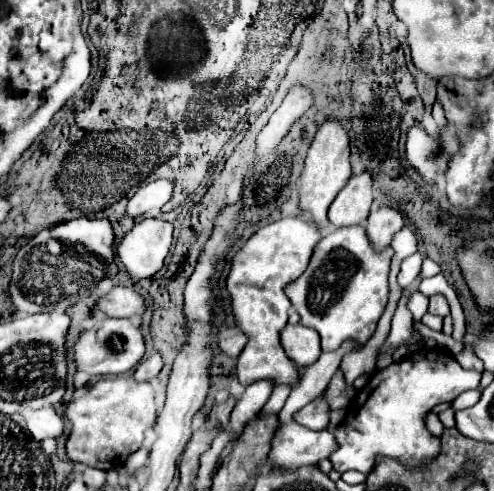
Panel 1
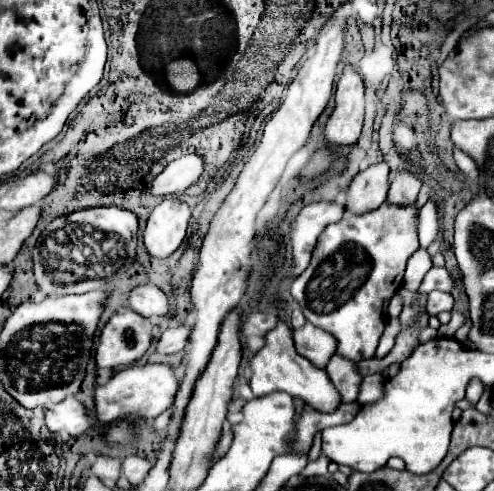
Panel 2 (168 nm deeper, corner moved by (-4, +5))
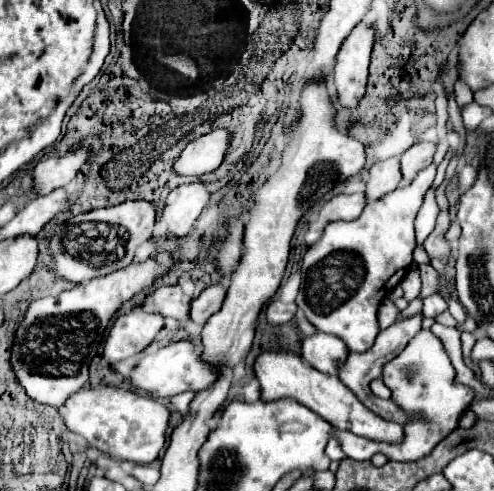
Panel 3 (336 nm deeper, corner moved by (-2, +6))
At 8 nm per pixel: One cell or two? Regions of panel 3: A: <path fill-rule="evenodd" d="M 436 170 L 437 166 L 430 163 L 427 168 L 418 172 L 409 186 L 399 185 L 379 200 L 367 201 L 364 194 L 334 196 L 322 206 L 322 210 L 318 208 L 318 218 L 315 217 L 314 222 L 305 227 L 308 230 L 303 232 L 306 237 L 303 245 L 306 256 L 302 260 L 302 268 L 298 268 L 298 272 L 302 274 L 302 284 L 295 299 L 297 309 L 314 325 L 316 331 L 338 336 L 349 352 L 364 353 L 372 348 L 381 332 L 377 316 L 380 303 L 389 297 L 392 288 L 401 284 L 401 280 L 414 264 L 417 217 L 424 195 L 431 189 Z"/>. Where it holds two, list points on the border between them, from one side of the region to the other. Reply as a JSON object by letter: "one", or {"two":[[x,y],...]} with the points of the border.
{"A":{"two":[[367,201],[356,217],[331,221],[322,230],[321,235],[305,248]]}}

